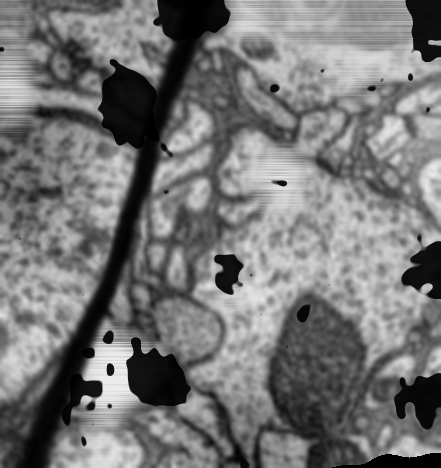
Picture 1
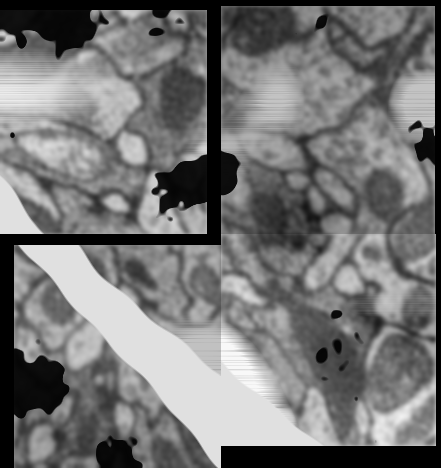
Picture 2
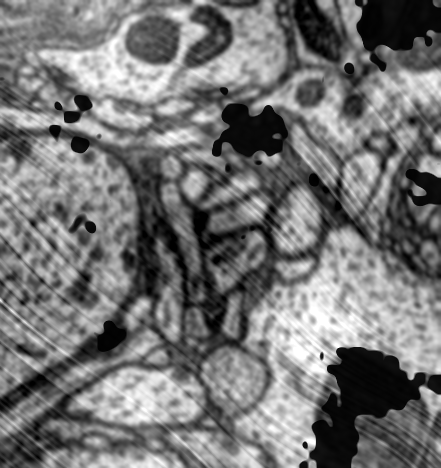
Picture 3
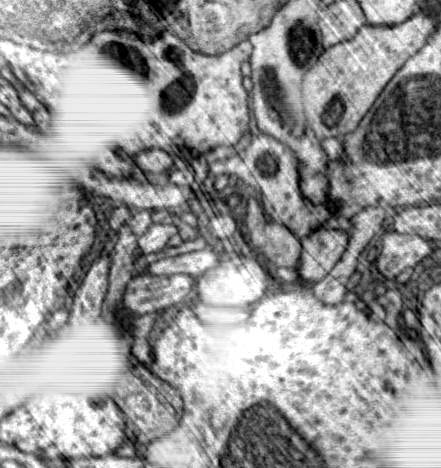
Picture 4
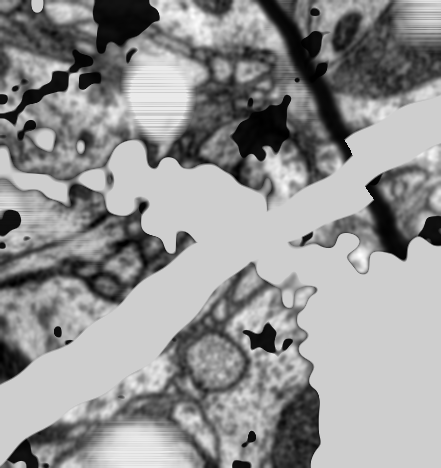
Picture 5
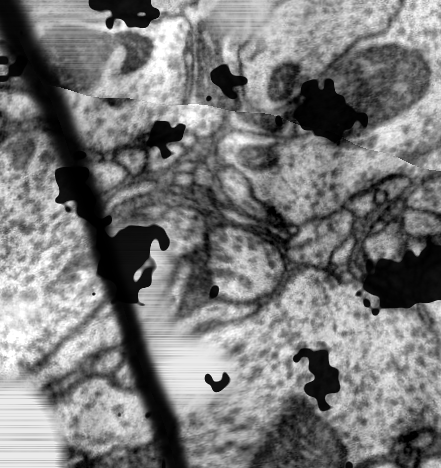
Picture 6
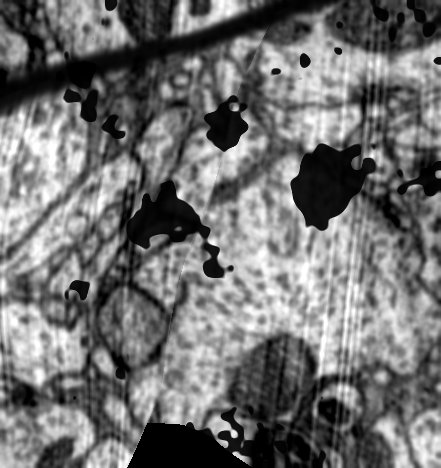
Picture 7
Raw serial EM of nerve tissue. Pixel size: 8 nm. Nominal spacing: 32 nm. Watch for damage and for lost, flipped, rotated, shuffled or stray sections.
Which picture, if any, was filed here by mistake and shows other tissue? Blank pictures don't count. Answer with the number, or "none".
2

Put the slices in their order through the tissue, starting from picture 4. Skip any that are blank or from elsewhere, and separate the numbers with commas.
4, 3, 1, 6, 5, 7

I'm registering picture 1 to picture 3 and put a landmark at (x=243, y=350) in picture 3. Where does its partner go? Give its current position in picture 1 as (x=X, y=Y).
(x=192, y=302)

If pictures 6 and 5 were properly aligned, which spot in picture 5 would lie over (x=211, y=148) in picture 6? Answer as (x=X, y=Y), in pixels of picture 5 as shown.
(x=287, y=67)

